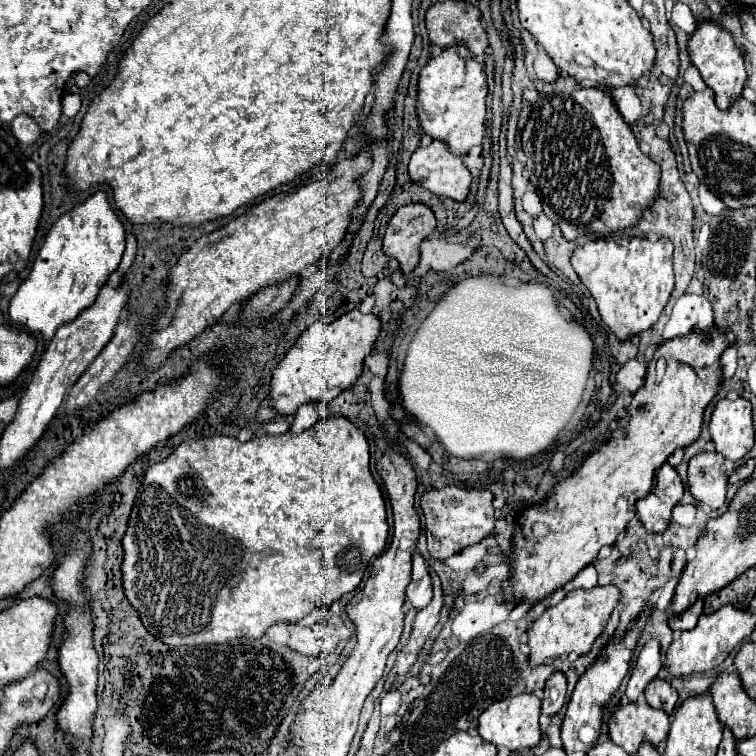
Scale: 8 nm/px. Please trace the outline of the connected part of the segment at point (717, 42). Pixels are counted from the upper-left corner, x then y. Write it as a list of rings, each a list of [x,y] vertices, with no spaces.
[[[702,20],[688,38],[688,54],[692,64],[698,68],[702,80],[706,82],[706,86],[714,90],[716,106],[720,110],[726,110],[734,102],[734,98],[742,94],[742,88],[748,78],[744,70],[742,50],[734,44],[732,34],[726,28],[722,28],[716,20]]]

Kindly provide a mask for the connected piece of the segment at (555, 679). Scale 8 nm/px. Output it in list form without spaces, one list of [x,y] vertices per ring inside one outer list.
[[[554,672],[546,680],[544,700],[542,700],[542,714],[554,716],[566,702],[566,676],[562,672]]]

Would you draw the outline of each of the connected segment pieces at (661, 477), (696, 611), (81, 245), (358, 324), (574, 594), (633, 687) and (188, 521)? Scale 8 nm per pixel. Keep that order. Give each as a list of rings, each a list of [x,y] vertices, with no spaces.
[[[668,462],[662,464],[650,494],[646,498],[636,500],[638,518],[646,526],[646,530],[664,532],[664,528],[668,528],[672,508],[680,502],[682,494],[684,494],[684,484],[676,468],[672,468]]]
[[[698,598],[688,610],[684,610],[684,614],[672,614],[668,624],[672,630],[692,630],[702,614],[702,598]]]
[[[104,192],[60,216],[50,228],[28,278],[20,284],[10,302],[10,318],[32,332],[40,332],[48,344],[56,330],[76,320],[84,308],[92,306],[108,276],[118,268],[126,244],[126,232]]]
[[[358,310],[346,312],[330,324],[312,324],[288,350],[284,360],[274,368],[268,390],[272,408],[282,416],[290,416],[298,410],[298,406],[308,402],[330,404],[340,392],[358,380],[362,374],[364,358],[372,352],[378,334],[380,320],[374,314],[360,314]]]
[[[596,586],[592,590],[570,590],[564,600],[556,606],[544,610],[544,614],[530,626],[528,630],[528,646],[530,666],[544,664],[546,658],[556,658],[562,654],[586,654],[590,652],[594,640],[602,634],[608,624],[612,610],[616,608],[620,598],[620,590],[616,586]]]
[[[648,640],[644,644],[644,648],[638,654],[638,660],[632,668],[630,680],[628,680],[628,688],[626,688],[626,696],[630,702],[636,702],[642,694],[644,688],[648,686],[648,682],[652,678],[656,678],[658,670],[662,668],[662,652],[660,652],[660,642],[658,640]]]
[[[332,416],[316,422],[302,434],[280,434],[280,436],[260,436],[248,442],[238,442],[230,436],[212,436],[192,442],[182,442],[166,460],[150,466],[138,488],[132,514],[128,518],[128,528],[122,538],[124,562],[124,594],[128,602],[138,610],[138,616],[146,630],[166,642],[168,646],[202,646],[202,644],[224,644],[236,638],[260,638],[272,624],[278,622],[300,622],[312,608],[326,608],[334,600],[358,588],[368,568],[368,562],[378,556],[388,538],[386,506],[378,484],[370,474],[370,454],[368,440],[350,420],[342,416]]]

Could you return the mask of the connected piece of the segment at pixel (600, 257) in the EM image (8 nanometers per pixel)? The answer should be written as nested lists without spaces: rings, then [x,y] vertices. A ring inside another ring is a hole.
[[[608,236],[584,242],[572,252],[572,268],[590,290],[598,312],[618,340],[628,340],[648,330],[660,318],[672,290],[672,242],[664,236],[650,240],[638,236]]]

